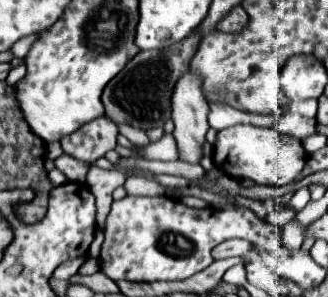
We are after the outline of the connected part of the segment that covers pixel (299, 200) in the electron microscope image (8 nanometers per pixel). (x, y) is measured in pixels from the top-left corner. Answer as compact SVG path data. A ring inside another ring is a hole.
M301 187L297 193L293 193L293 197L291 197L291 201L287 205L291 205L297 211L301 211L307 203L309 203L309 189L307 187Z

